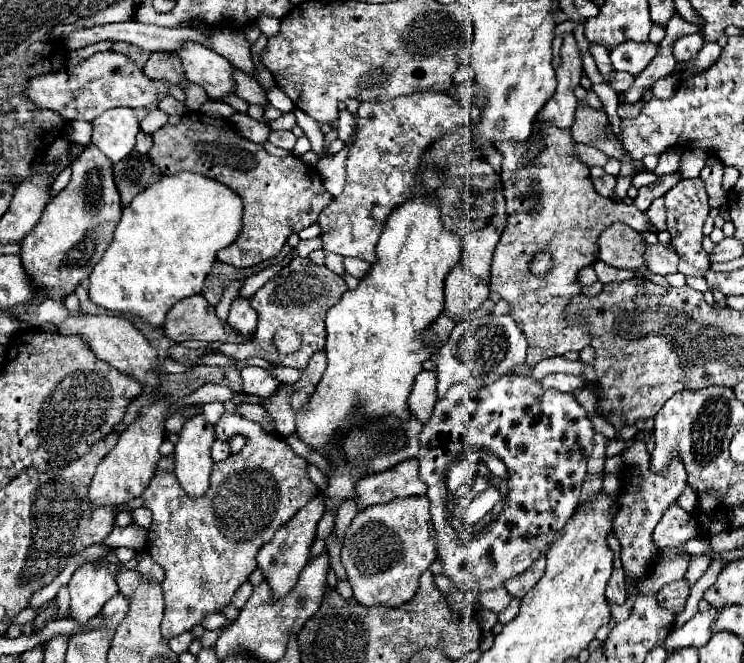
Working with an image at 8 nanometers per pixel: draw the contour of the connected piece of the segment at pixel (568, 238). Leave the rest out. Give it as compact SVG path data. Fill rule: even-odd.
M545 125L541 129L543 151L533 159L525 159L527 143L499 141L497 151L503 155L501 181L507 201L507 227L495 249L493 271L489 287L511 303L511 317L519 321L529 341L525 365L537 365L547 357L565 355L567 351L581 351L591 343L591 333L585 325L569 323L565 319L567 303L581 293L577 273L599 259L599 235L603 229L625 223L639 233L655 233L647 213L601 197L589 177L589 167L575 155L575 141L569 129ZM549 249L553 255L553 269L545 277L529 273L529 259L539 251Z

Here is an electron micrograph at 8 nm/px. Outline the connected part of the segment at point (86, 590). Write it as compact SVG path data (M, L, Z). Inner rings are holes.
M85 563L75 571L69 583L71 591L69 617L77 621L81 629L87 629L89 621L101 613L103 605L119 593L119 587L115 585L115 573L119 567L123 565L103 563L103 567L97 567L93 563Z

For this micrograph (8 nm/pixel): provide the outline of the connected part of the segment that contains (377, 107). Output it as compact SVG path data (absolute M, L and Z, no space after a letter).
M425 91L425 93L397 97L387 103L369 103L369 101L361 103L357 113L357 139L351 145L345 161L345 169L347 169L345 189L339 197L333 199L329 209L319 215L319 227L321 227L319 237L323 241L323 249L343 257L359 257L367 263L377 263L375 245L381 237L383 225L391 215L391 209L399 207L415 193L415 185L421 173L419 169L421 157L425 157L425 153L433 147L435 141L461 127L469 127L469 109L445 93Z

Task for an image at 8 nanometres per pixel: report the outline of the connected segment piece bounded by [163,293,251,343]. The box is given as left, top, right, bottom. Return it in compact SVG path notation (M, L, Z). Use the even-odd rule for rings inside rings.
M191 295L185 301L179 301L167 313L163 325L165 337L173 343L183 343L189 339L199 341L221 341L221 343L247 343L251 337L239 337L231 331L227 323L221 323L215 315L215 307L211 307L205 297Z

